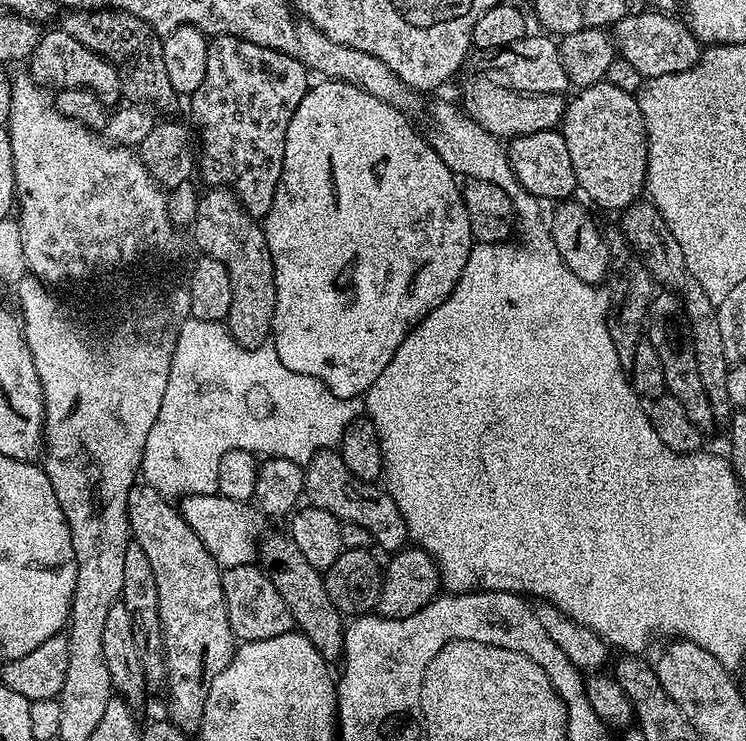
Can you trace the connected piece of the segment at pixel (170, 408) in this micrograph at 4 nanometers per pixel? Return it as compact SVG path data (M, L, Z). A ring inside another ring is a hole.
M184 318L179 321L179 324L176 341L180 344L180 348L174 346L170 378L166 382L166 394L162 394L162 410L158 410L158 418L154 426L150 426L150 438L146 438L146 450L142 454L142 462L140 463L143 483L149 484L151 488L158 490L163 496L183 498L185 496L217 495L216 479L220 477L220 463L226 454L230 454L234 450L246 450L264 458L270 456L290 458L290 462L301 466L307 465L308 461L314 459L320 452L335 449L339 445L342 434L346 434L346 426L350 426L350 422L356 420L358 415L356 400L338 398L338 394L334 394L325 384L318 382L318 378L310 378L306 374L286 370L286 366L282 366L282 362L271 343L264 344L260 348L243 348L229 334L227 327L218 320L206 322L205 320Z

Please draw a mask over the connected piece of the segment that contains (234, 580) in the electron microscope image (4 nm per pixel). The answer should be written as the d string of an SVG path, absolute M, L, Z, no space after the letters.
M255 563L223 569L222 590L226 594L226 614L230 618L230 630L237 641L265 640L278 638L278 634L293 631L290 606L282 602L282 594L274 590L274 582L270 582L267 572Z

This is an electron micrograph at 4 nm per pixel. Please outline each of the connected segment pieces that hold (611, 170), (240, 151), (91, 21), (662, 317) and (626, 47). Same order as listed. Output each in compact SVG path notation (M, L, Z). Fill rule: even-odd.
M606 82L579 89L575 95L573 100L567 101L562 131L566 138L566 150L570 150L570 162L574 166L579 191L584 191L600 208L628 208L641 199L648 178L648 131L640 101L633 93L618 90L618 86L610 86Z
M242 36L211 37L206 54L206 78L202 78L202 86L190 96L198 129L198 176L208 186L227 188L251 216L259 220L266 217L284 169L286 130L309 87L308 69L294 58L273 48L258 46Z
M93 8L91 10L68 10L63 13L64 24L62 24L62 31L66 34L70 34L70 38L78 38L78 42L82 42L82 46L86 46L90 50L94 50L99 56L105 56L108 61L118 70L120 75L120 82L122 85L122 92L129 101L135 102L141 106L147 106L149 109L155 110L157 113L168 112L164 114L172 114L176 108L176 99L178 99L178 93L174 86L170 86L170 74L166 74L166 58L162 58L162 46L164 45L161 33L155 32L151 26L146 22L142 22L142 18L134 18L134 14L129 12L119 12L117 8Z
M660 290L652 296L648 307L646 340L654 346L654 350L658 350L665 393L676 399L678 406L686 410L686 418L690 418L690 422L694 422L697 428L707 430L711 424L715 425L717 418L714 410L710 410L710 398L706 398L706 389L698 375L698 361L694 359L692 327L684 313L684 303L675 292Z
M646 10L637 16L622 18L622 22L614 25L614 43L619 59L631 62L638 69L638 74L645 78L655 78L666 74L682 74L690 70L702 58L702 45L683 19L675 20L677 17L664 12Z

